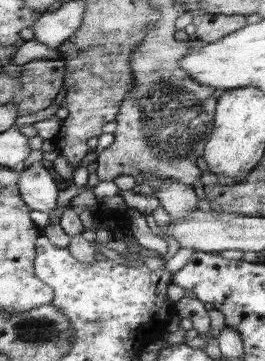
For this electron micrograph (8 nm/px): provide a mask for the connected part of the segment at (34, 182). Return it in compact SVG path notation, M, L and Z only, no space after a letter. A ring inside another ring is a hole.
M41 162L33 163L30 167L18 170L19 190L25 202L34 210L49 214L49 224L55 216L53 211L57 208L58 186L50 172Z

